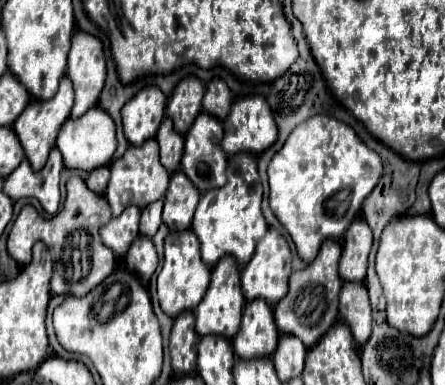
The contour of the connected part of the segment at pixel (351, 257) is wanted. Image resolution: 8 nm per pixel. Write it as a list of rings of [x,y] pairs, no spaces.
[[[355,219],[343,237],[343,255],[339,261],[339,273],[343,281],[363,283],[371,245],[373,235],[369,225],[363,219]]]

